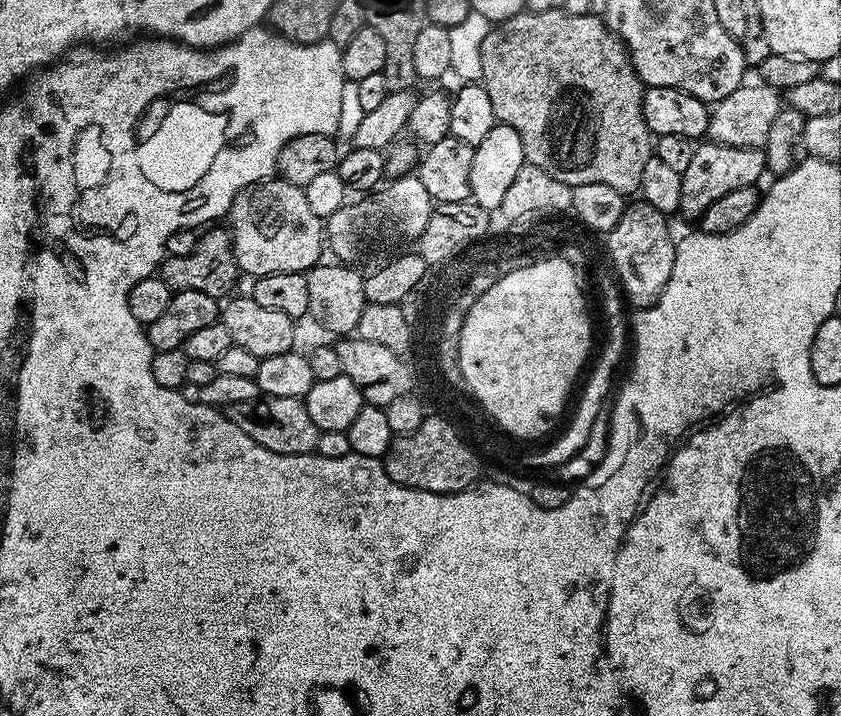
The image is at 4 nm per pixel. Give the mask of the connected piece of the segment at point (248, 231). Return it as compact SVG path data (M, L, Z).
M273 178L243 188L230 206L227 227L235 246L236 265L248 278L287 272L307 273L321 263L320 247L325 247L325 221L306 202L303 188Z

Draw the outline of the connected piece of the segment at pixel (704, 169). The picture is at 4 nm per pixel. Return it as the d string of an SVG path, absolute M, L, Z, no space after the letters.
M711 142L697 143L694 158L688 169L680 173L682 178L682 202L679 215L699 217L706 206L718 202L718 198L730 194L730 190L738 190L742 186L756 186L761 182L760 175L765 175L768 163L763 148L739 148Z

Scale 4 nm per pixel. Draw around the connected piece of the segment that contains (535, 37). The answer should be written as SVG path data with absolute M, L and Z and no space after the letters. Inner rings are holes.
M525 10L508 20L499 21L495 26L489 27L486 42L482 42L482 83L486 94L490 94L490 103L494 106L497 121L506 126L514 126L514 130L518 130L518 138L522 138L522 150L527 163L546 170L546 174L558 178L558 182L573 186L586 182L602 182L602 186L614 186L614 190L625 194L635 193L639 189L642 169L654 155L654 137L642 114L646 86L640 81L639 74L632 69L632 60L627 54L623 40L617 33L611 32L599 15L562 10Z

